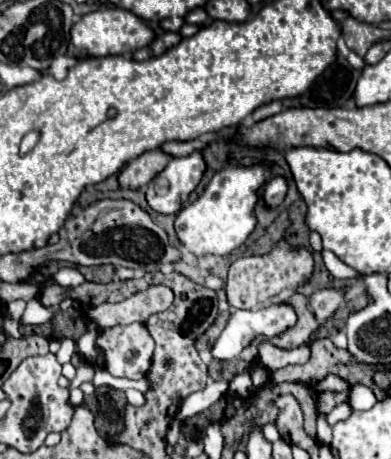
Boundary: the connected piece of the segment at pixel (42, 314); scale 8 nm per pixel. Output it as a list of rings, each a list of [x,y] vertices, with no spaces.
[[[34,298],[34,300],[28,302],[28,306],[26,306],[24,314],[22,314],[22,320],[24,320],[24,324],[44,324],[44,322],[48,322],[50,316],[54,316],[54,312],[58,312],[58,310],[62,310],[62,304],[56,306],[56,308],[48,308],[48,306],[44,306],[40,300]]]

